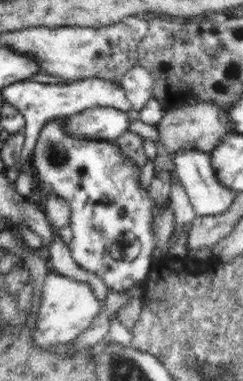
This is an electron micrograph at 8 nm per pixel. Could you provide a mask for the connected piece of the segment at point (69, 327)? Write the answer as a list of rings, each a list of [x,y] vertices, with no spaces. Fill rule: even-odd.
[[[59,273],[49,274],[41,291],[41,306],[32,332],[32,340],[41,348],[55,348],[59,344],[71,343],[100,313],[100,302],[87,283],[75,281]]]

